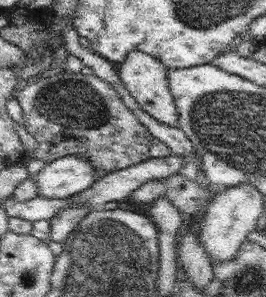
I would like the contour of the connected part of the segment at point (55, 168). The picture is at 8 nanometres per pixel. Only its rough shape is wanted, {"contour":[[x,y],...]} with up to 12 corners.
{"contour":[[63,156],[34,175],[39,196],[64,199],[96,183],[88,157]]}

